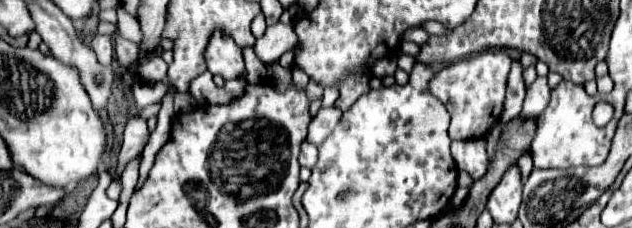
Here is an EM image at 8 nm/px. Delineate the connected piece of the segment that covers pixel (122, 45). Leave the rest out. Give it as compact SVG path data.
M116 35L116 59L122 67L132 69L132 63L140 63L140 49L138 45L126 41L122 35Z

